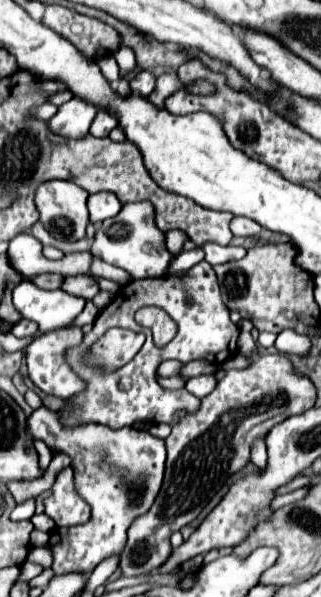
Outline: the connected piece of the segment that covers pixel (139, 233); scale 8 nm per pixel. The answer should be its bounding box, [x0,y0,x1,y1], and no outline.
[92,200,174,278]

